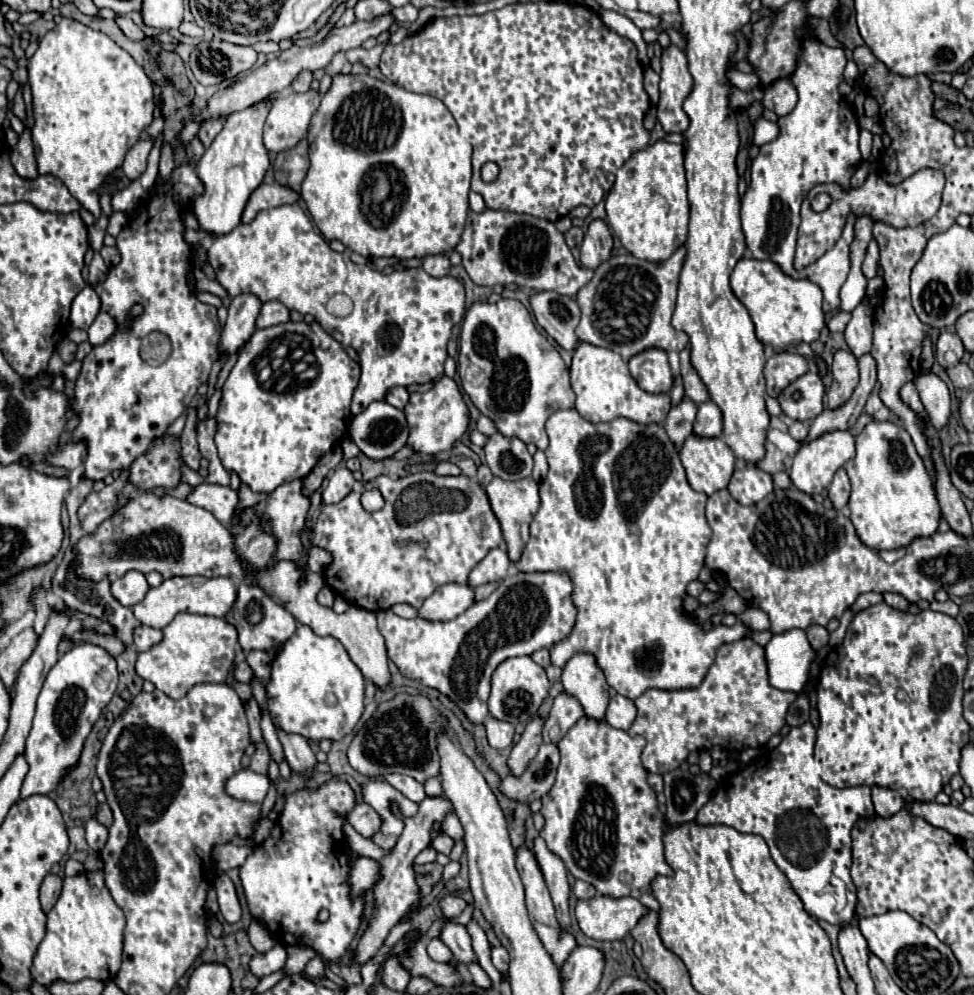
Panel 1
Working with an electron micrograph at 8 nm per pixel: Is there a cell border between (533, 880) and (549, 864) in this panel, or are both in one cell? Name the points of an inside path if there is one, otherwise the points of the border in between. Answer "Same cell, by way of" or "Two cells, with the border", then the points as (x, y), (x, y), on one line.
Two cells, with the border (531, 849), (535, 854), (539, 869), (547, 884), (547, 889), (551, 894), (560, 926), (565, 929), (570, 928)

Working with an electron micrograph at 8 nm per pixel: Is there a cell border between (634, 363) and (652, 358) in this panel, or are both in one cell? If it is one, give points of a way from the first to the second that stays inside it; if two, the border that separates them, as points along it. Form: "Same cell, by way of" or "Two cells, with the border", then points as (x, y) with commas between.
Same cell, by way of (639, 360)

